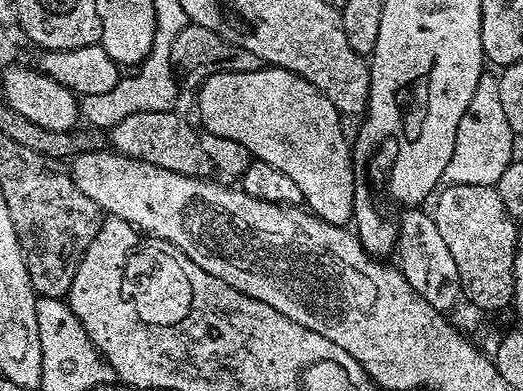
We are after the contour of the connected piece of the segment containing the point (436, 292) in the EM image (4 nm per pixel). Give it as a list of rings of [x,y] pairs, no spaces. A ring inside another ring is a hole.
[[[407,208],[402,212],[404,214],[397,218],[395,249],[393,251],[394,257],[399,257],[397,268],[405,276],[405,280],[409,280],[409,284],[413,288],[413,292],[417,292],[417,296],[429,300],[429,304],[433,304],[433,308],[437,308],[441,312],[451,312],[455,301],[460,301],[461,298],[459,273],[457,272],[457,264],[453,264],[453,255],[449,252],[441,232],[437,232],[435,219],[428,211],[426,214],[423,208]]]

